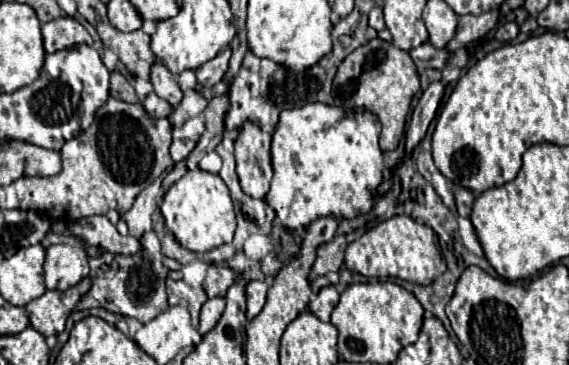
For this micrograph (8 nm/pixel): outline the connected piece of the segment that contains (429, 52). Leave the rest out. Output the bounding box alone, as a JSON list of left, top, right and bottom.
[409,42,451,70]

